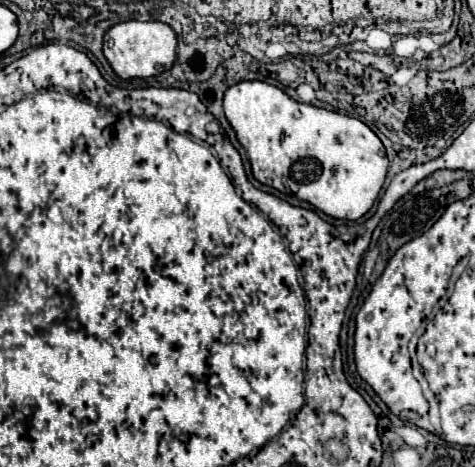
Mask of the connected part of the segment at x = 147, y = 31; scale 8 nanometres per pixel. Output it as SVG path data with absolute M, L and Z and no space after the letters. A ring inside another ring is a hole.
M128 20L112 26L104 34L104 56L110 62L112 70L128 80L128 78L150 78L170 70L176 62L176 32L164 22L138 22Z

